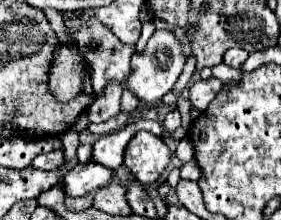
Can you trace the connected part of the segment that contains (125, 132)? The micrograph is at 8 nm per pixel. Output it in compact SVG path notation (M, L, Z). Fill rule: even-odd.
M138 119L130 125L126 125L122 131L112 133L112 135L104 135L100 137L94 145L92 145L92 163L100 163L112 171L116 171L122 165L122 157L124 157L124 149L128 145L128 141L132 139L132 135L136 131L150 131L156 137L162 137L162 127L158 121L150 121L150 119Z

